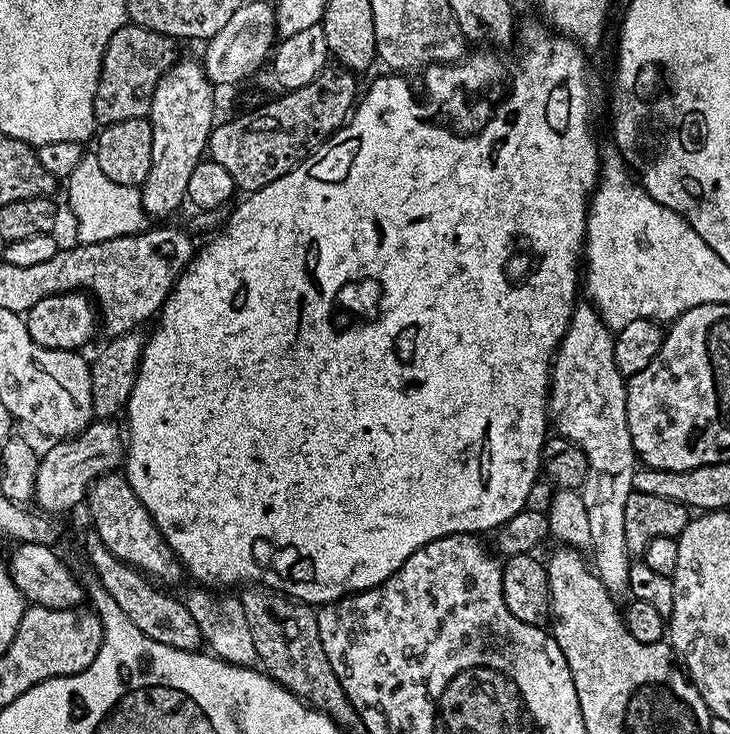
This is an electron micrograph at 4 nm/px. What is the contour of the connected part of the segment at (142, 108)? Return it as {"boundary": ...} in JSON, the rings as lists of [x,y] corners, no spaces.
{"boundary":[[[126,22],[104,47],[98,90],[94,94],[94,114],[97,125],[126,122],[126,118],[145,118],[151,113],[154,90],[166,72],[178,59],[177,41],[171,36],[159,36],[154,30]]]}

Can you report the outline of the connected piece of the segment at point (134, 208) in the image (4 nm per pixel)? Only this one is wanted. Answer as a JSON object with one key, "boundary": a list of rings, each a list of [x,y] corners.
{"boundary":[[[85,155],[84,159],[78,162],[74,174],[68,176],[66,187],[68,187],[68,208],[76,219],[79,243],[106,242],[110,238],[135,236],[136,233],[145,231],[146,217],[140,189],[118,186],[118,182],[110,182],[110,178],[102,174],[102,166],[98,166],[95,155]]]}

